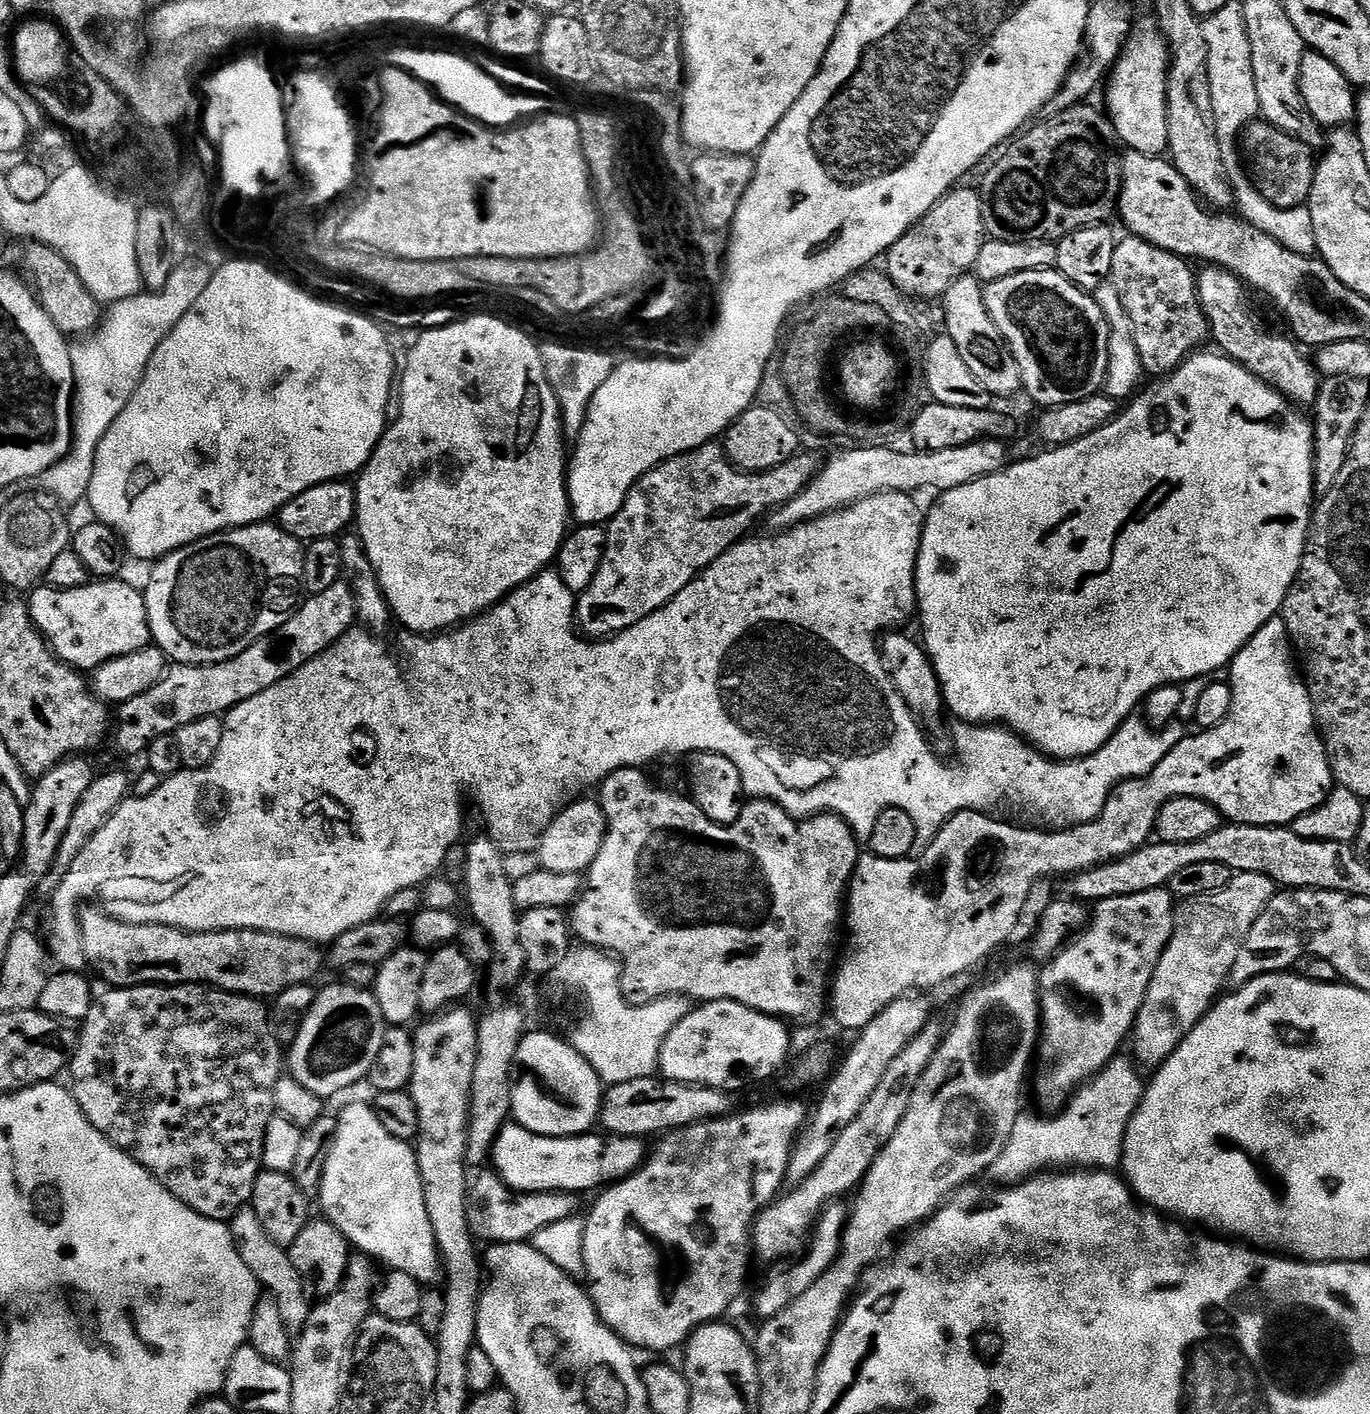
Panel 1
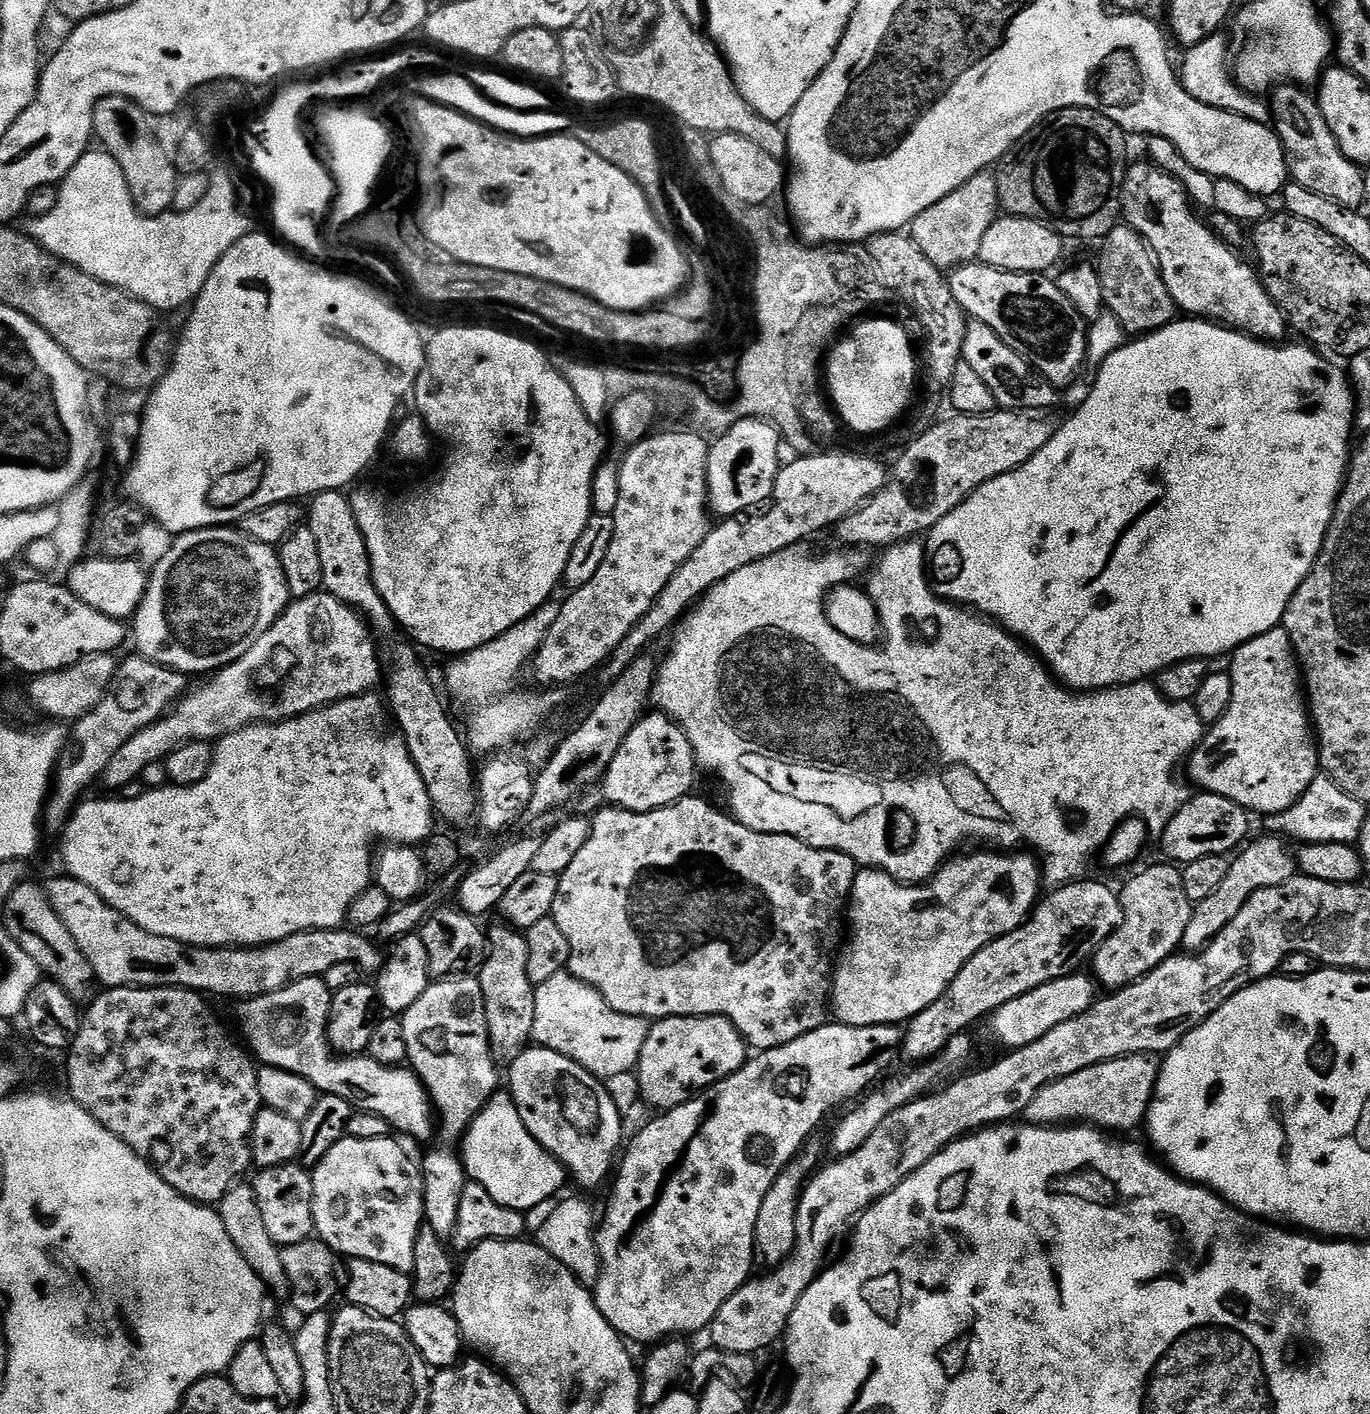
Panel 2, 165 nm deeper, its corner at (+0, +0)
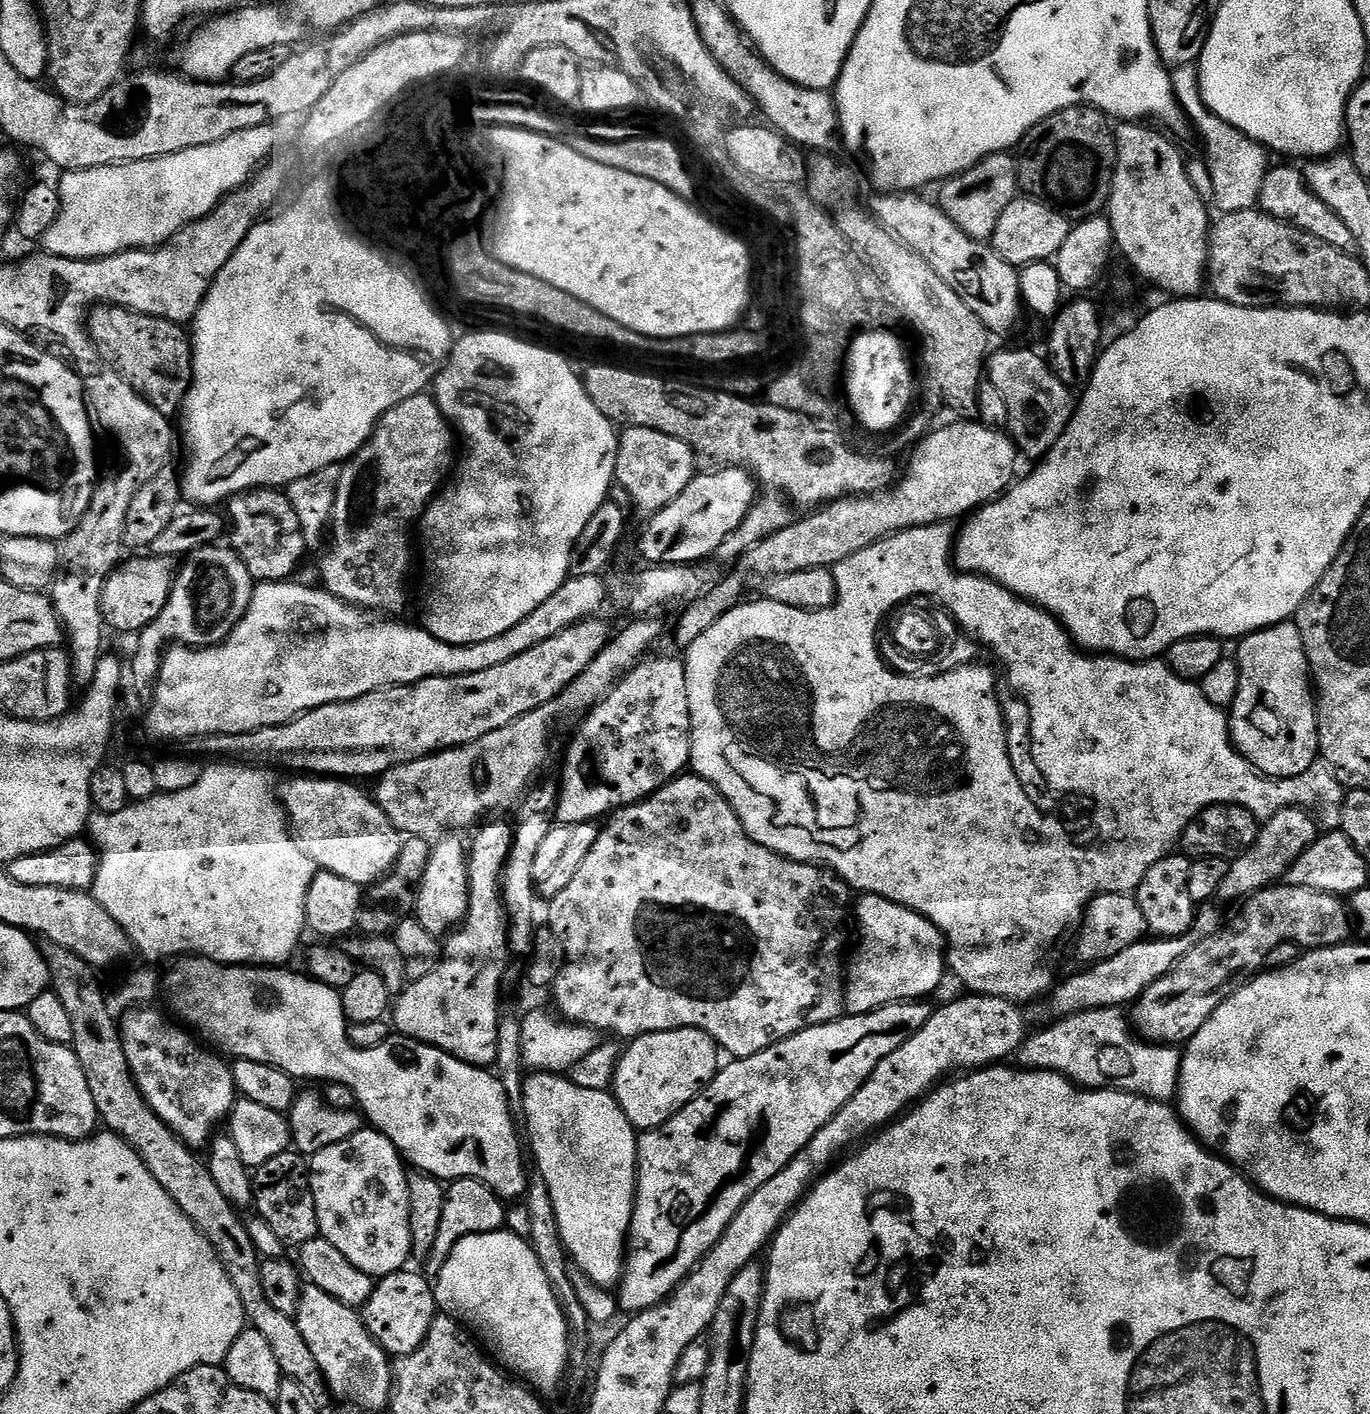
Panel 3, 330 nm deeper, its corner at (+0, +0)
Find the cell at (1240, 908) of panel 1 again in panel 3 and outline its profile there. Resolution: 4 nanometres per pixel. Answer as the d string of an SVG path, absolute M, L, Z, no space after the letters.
M1300 806L1284 807L1278 814L1263 821L1254 846L1250 846L1250 850L1231 861L1230 874L1226 874L1222 881L1219 899L1240 902L1255 896L1263 888L1271 888L1277 882L1283 881L1288 875L1288 868L1317 838L1316 820L1308 812L1311 811Z

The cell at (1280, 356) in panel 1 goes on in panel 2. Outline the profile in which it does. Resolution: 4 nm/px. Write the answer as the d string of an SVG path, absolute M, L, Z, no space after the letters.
M1133 163L1124 177L1122 216L1152 250L1160 273L1177 309L1192 318L1203 318L1243 332L1255 340L1280 342L1289 335L1284 311L1270 298L1257 269L1243 264L1207 223L1199 220L1197 209L1184 187L1168 172L1151 163Z

